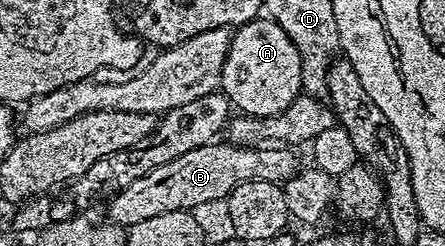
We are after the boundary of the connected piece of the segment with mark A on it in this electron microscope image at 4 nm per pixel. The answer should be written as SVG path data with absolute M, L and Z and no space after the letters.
M259 16L250 22L245 22L242 26L233 31L228 48L228 56L224 60L222 69L221 93L230 99L230 105L235 111L252 118L271 118L284 108L288 108L294 103L302 89L302 65L300 64L300 52L296 52L296 44L280 28L280 24L269 16Z

